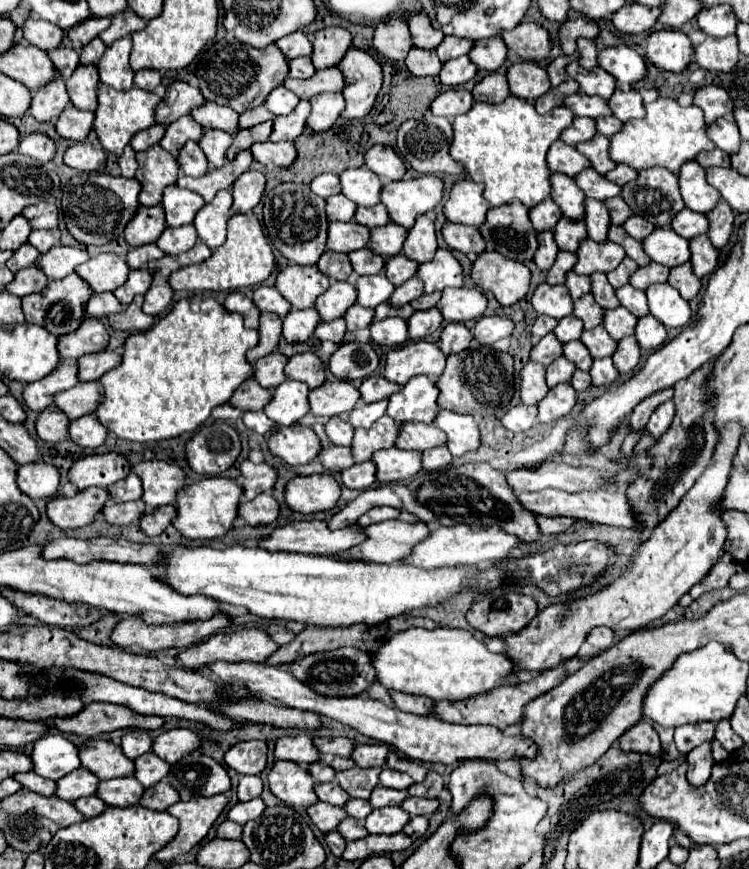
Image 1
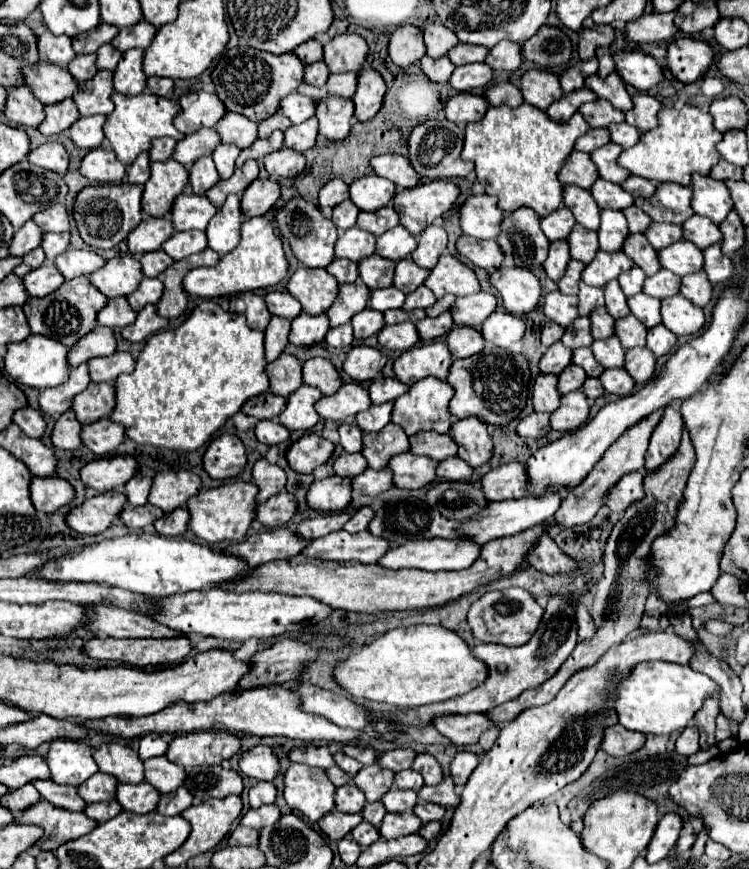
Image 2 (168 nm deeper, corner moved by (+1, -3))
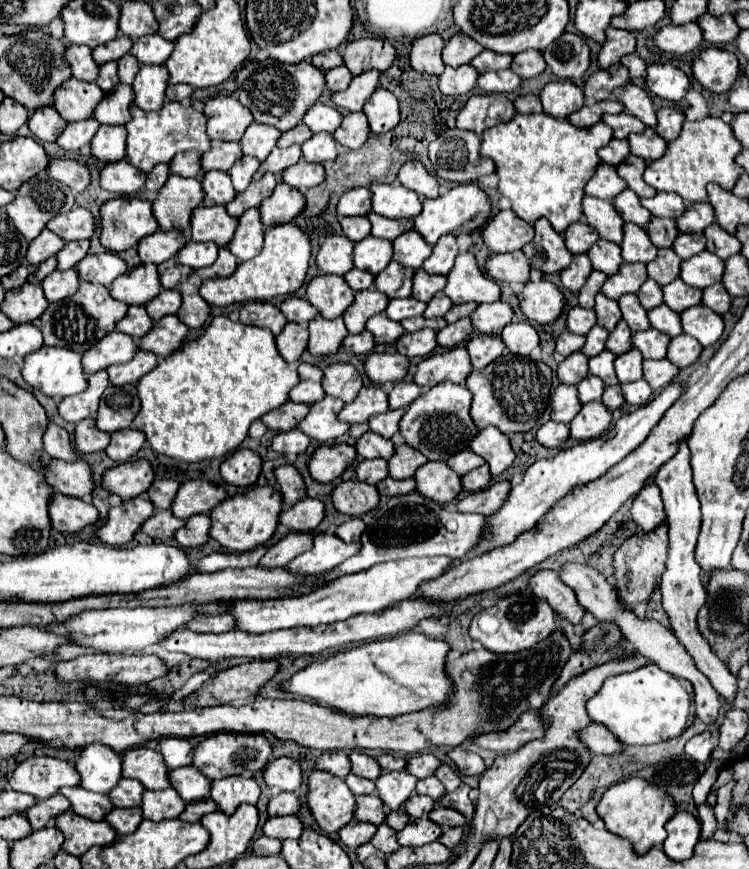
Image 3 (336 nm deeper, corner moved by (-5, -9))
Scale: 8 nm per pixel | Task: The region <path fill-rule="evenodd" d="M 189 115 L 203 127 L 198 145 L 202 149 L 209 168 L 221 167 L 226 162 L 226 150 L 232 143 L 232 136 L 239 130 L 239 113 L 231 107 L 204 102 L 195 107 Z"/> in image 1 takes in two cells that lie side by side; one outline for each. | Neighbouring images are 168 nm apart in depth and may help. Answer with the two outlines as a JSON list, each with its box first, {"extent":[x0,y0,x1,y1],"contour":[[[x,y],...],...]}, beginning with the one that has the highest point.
[{"extent":[189,102,239,134],"contour":[[[204,102],[195,107],[189,115],[192,115],[193,119],[205,129],[220,129],[231,134],[236,134],[239,130],[239,113],[231,110],[231,107],[218,105],[218,103]]]},{"extent":[198,128,233,168],"contour":[[[203,128],[198,145],[206,157],[209,168],[221,167],[227,161],[226,150],[232,143],[232,136],[233,134],[220,129]]]}]

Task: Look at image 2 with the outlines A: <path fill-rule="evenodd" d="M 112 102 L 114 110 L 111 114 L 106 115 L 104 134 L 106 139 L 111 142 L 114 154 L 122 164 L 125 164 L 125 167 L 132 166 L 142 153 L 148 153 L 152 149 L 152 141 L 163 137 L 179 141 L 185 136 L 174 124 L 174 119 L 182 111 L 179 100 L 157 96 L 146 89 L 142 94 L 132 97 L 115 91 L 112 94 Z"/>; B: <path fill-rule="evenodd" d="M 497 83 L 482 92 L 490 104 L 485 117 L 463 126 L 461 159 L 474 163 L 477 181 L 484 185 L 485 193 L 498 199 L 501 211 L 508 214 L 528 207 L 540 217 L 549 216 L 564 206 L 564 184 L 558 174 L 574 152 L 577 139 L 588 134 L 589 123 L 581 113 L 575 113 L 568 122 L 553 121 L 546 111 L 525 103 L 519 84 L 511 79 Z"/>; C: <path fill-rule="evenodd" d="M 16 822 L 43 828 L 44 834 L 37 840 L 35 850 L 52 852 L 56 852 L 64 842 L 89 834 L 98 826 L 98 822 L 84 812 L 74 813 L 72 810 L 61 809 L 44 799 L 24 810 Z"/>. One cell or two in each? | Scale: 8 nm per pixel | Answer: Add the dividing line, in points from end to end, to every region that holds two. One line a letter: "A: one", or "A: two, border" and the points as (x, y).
A: one
B: two, border (524, 103), (516, 107), (506, 104), (490, 106)
C: one

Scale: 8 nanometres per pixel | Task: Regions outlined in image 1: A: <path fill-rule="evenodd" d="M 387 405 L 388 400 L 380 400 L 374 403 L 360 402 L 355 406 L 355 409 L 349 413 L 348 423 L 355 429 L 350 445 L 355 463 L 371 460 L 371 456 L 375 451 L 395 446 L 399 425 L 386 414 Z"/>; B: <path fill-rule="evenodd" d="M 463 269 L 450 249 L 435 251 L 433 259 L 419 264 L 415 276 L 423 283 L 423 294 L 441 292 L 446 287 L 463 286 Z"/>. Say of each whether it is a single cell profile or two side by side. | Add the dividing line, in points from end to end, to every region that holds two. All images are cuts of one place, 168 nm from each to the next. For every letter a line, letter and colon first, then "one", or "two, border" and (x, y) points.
A: two, border (385, 414), (380, 416), (368, 428), (358, 427), (355, 430)
B: one

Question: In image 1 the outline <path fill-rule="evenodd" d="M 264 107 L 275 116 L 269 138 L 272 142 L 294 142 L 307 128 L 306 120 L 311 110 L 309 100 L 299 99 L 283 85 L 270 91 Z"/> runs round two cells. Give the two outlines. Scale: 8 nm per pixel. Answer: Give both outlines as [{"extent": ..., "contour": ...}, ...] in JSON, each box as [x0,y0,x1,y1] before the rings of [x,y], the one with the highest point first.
[{"extent":[264,85,301,116],"contour":[[[280,85],[266,96],[264,107],[274,116],[289,115],[301,99],[283,85]]]},{"extent":[269,100,310,142],"contour":[[[301,100],[289,115],[275,116],[269,140],[294,142],[307,128],[306,120],[310,110],[309,100]]]}]

